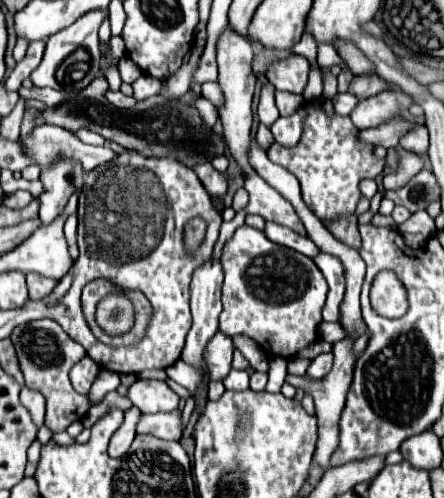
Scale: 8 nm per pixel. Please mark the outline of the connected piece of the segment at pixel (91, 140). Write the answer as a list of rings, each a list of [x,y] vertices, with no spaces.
[[[81,128],[74,133],[82,142],[95,145],[103,146],[106,143],[106,140],[99,134],[87,130],[87,128]]]

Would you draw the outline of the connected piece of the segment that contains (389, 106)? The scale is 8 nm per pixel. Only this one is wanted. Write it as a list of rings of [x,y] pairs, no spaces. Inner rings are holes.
[[[401,90],[375,94],[375,98],[361,100],[359,106],[355,106],[355,110],[351,112],[351,120],[353,120],[355,128],[359,128],[359,130],[375,128],[381,122],[385,122],[393,116],[399,116],[399,110],[409,108],[411,104],[413,104],[411,96],[403,94]]]

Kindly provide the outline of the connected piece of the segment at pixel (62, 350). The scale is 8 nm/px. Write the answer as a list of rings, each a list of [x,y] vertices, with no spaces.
[[[35,320],[35,322],[29,322],[29,324],[23,324],[23,326],[17,326],[15,332],[11,334],[11,340],[15,344],[15,350],[17,350],[17,358],[19,358],[19,364],[21,364],[21,370],[23,370],[23,376],[25,376],[25,386],[31,388],[31,390],[37,390],[45,396],[47,400],[47,416],[45,416],[45,426],[51,428],[51,432],[63,432],[71,422],[75,420],[81,420],[87,410],[89,410],[89,400],[87,396],[83,394],[77,394],[71,386],[71,380],[69,380],[69,370],[75,362],[79,362],[83,358],[83,346],[79,346],[73,338],[69,338],[69,334],[55,322],[55,320]]]

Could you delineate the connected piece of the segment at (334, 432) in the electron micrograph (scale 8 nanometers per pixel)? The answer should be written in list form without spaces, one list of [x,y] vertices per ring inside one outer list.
[[[343,338],[343,340],[333,344],[335,362],[333,362],[333,370],[325,376],[325,380],[307,382],[301,376],[293,376],[293,374],[287,374],[287,378],[285,378],[285,382],[289,382],[295,388],[303,388],[305,392],[313,394],[313,398],[315,398],[315,408],[317,408],[315,414],[319,418],[319,440],[317,440],[317,448],[315,448],[315,460],[323,470],[331,468],[329,458],[339,444],[339,418],[341,418],[341,410],[345,406],[345,396],[347,396],[347,390],[349,390],[349,384],[351,384],[351,378],[353,378],[355,360],[357,360],[355,352],[353,352],[353,344],[355,344],[355,338]]]

